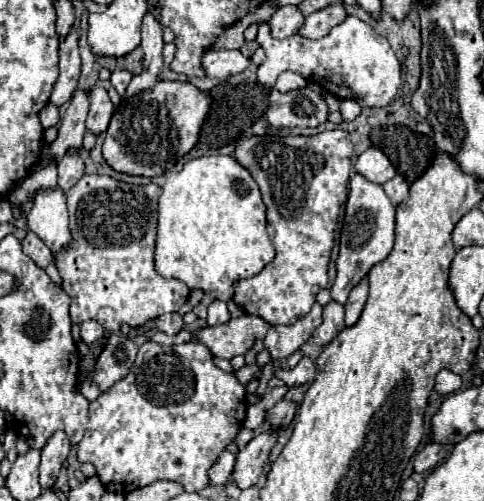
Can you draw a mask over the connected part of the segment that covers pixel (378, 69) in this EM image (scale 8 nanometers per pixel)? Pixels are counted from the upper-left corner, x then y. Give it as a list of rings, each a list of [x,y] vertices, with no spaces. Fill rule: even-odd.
[[[347,16],[343,24],[335,26],[319,40],[307,40],[299,34],[277,40],[271,36],[271,28],[265,22],[259,28],[257,42],[267,54],[265,62],[257,68],[257,78],[263,86],[273,86],[281,72],[291,70],[299,72],[307,82],[321,84],[329,94],[341,100],[353,98],[363,108],[381,108],[395,98],[401,84],[401,64],[387,38],[377,34],[373,26],[365,24],[357,16]]]

